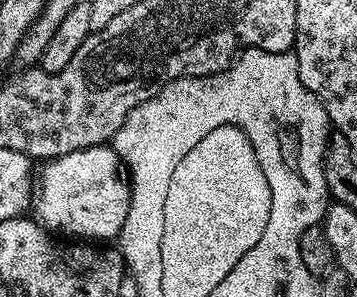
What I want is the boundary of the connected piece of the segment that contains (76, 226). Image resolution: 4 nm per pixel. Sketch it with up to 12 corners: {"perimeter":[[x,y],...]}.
{"perimeter":[[99,144],[47,161],[34,188],[45,228],[112,242],[132,190]]}

